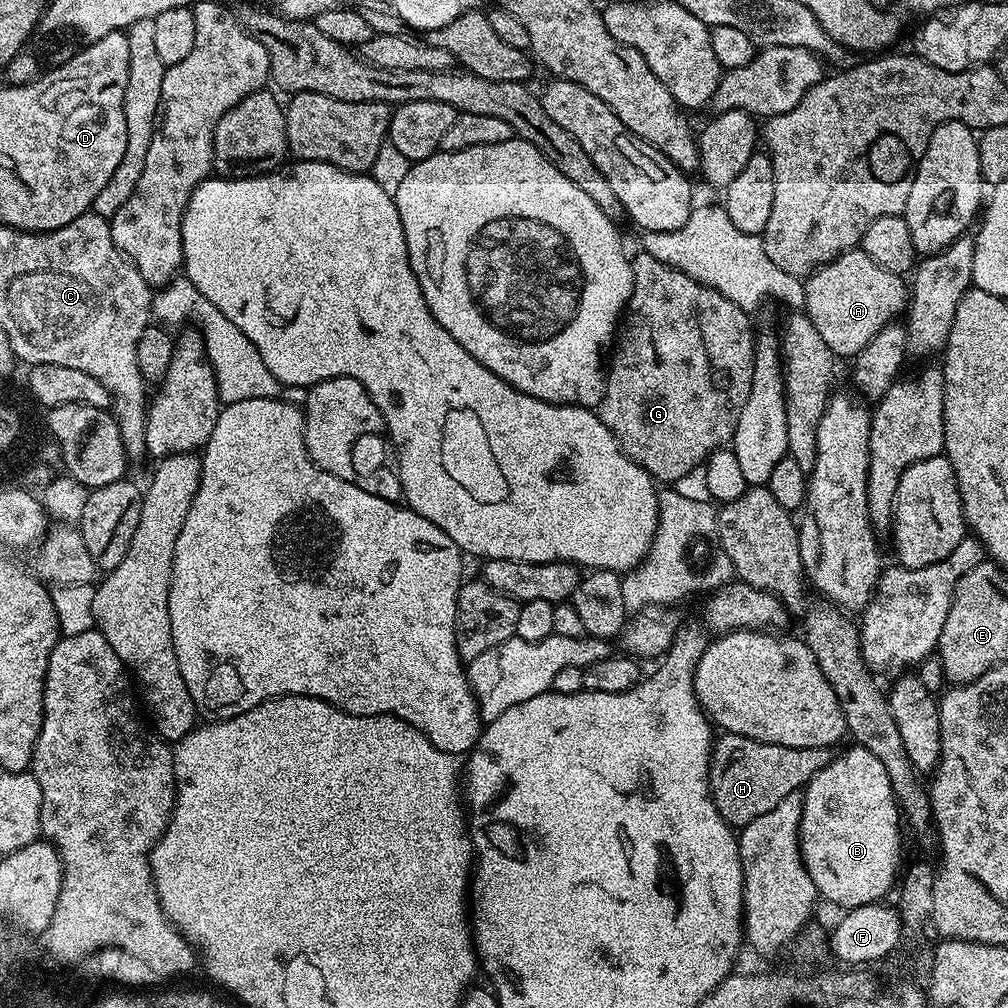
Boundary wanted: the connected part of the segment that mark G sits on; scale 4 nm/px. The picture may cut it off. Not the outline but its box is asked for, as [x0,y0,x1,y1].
[598,250,757,482]

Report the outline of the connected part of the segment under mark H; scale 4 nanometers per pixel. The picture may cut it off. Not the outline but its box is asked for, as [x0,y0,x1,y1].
[708,732,834,829]

